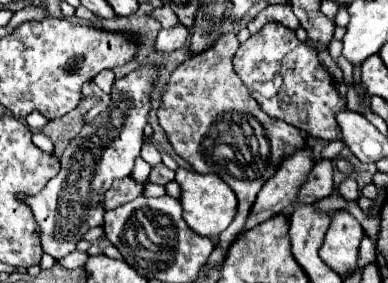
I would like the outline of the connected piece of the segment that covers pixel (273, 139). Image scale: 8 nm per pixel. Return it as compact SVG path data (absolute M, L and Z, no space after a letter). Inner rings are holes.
M227 32L217 40L213 48L209 48L209 52L203 52L201 56L193 56L191 60L179 64L171 72L169 82L161 94L161 106L157 108L159 124L175 154L201 174L217 174L237 194L237 216L231 226L217 236L217 246L209 256L209 264L219 264L225 258L225 250L229 248L233 236L243 228L245 216L249 216L249 208L253 206L259 190L277 172L283 158L283 148L285 158L289 158L305 146L305 140L297 128L287 122L269 118L259 108L257 100L233 70L231 60L237 48L237 34ZM221 144L231 146L233 156L221 158L219 162L217 150Z

